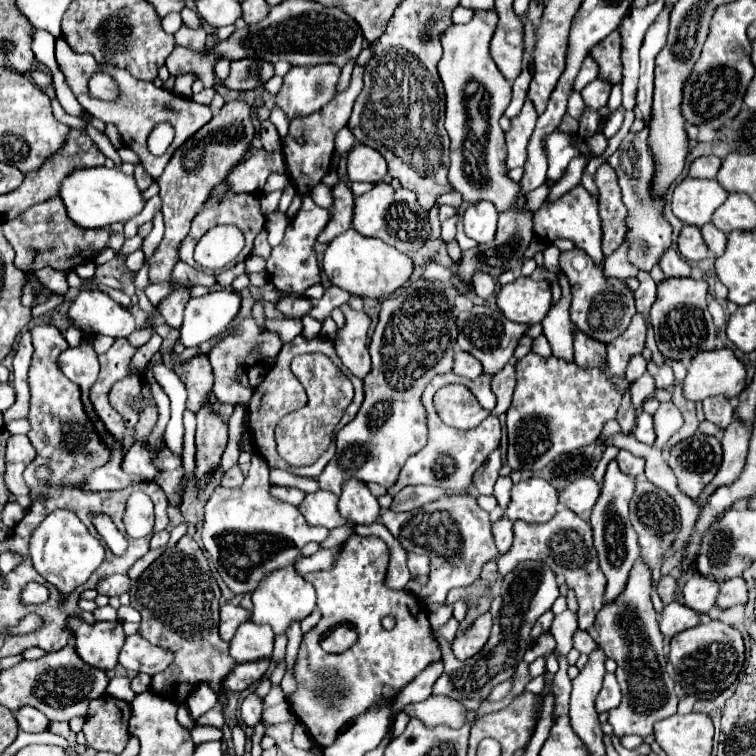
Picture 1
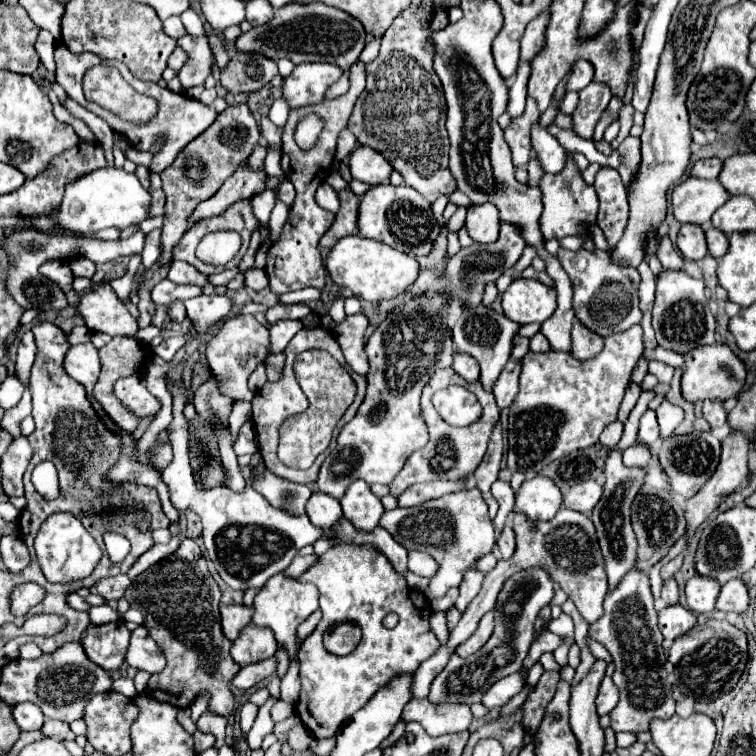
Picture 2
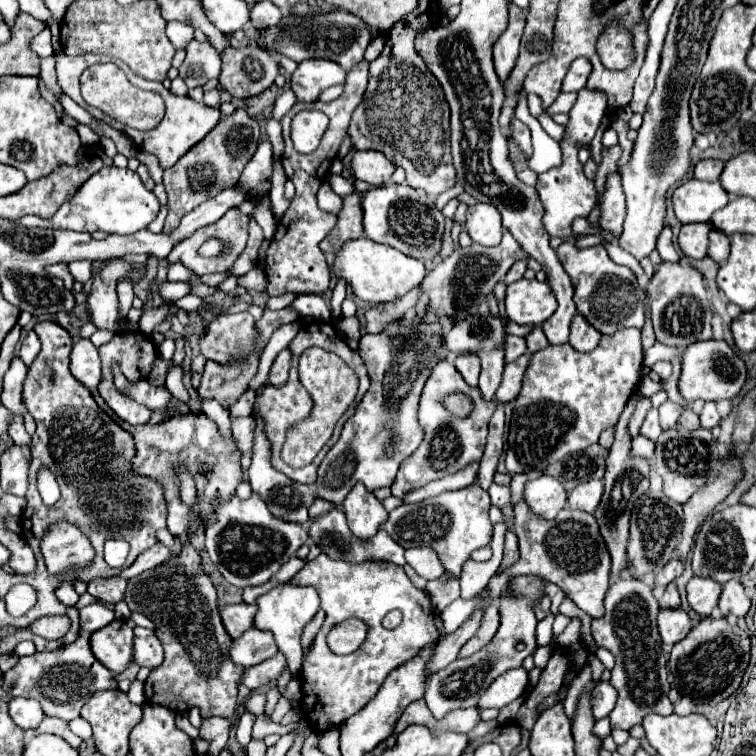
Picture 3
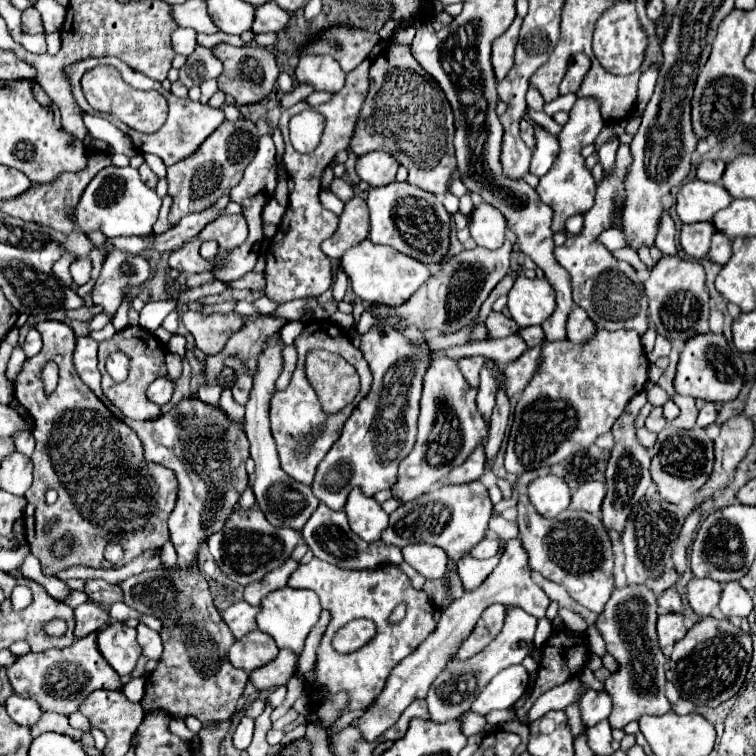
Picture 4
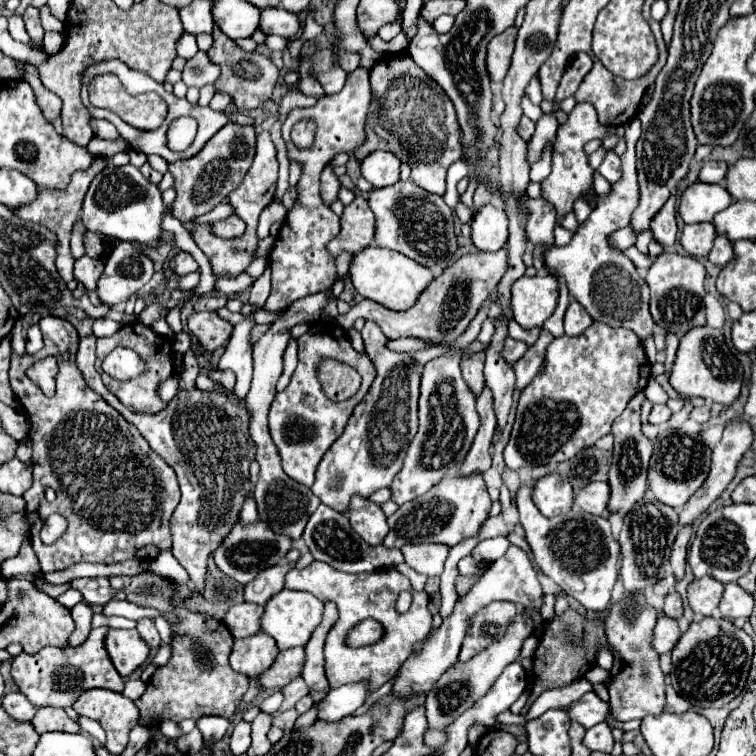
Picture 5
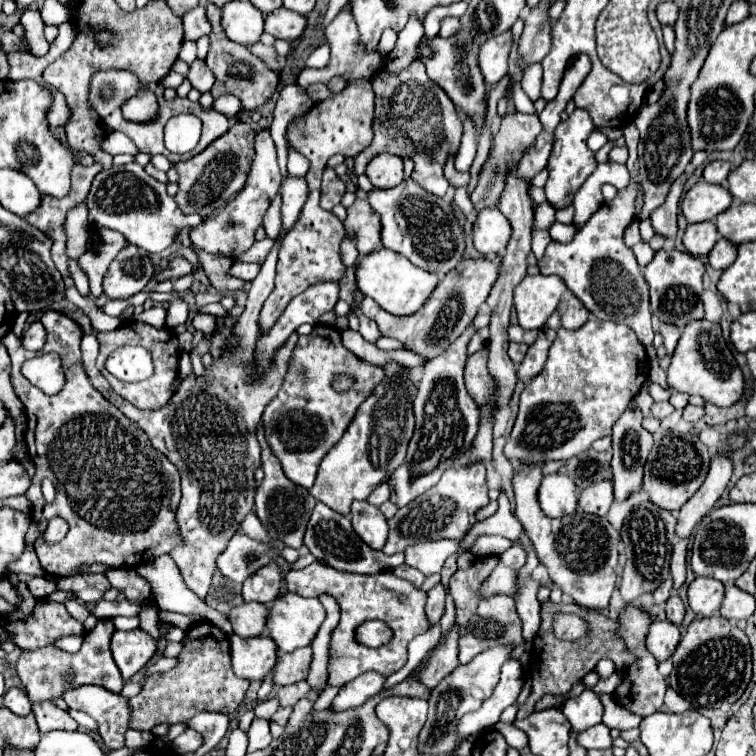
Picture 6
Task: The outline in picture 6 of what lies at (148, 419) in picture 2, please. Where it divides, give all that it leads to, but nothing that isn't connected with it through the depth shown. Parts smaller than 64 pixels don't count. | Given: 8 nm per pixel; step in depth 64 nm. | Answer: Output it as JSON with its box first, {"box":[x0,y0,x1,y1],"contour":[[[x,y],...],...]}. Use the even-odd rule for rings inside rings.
{"box":[106,346,152,382],"contour":[[[124,346],[114,350],[106,360],[106,370],[124,382],[138,382],[152,376],[150,352],[140,346]]]}

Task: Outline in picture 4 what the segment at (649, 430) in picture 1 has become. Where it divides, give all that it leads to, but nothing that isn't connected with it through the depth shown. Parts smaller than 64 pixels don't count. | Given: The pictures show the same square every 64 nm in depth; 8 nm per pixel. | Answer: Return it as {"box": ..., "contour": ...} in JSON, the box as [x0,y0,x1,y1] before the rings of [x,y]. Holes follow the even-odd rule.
{"box":[644,408,666,434],"contour":[[[652,408],[652,412],[650,412],[650,416],[646,418],[646,424],[644,424],[650,432],[654,432],[654,434],[658,434],[664,426],[666,426],[666,420],[664,420],[664,416],[662,416],[662,408]]]}

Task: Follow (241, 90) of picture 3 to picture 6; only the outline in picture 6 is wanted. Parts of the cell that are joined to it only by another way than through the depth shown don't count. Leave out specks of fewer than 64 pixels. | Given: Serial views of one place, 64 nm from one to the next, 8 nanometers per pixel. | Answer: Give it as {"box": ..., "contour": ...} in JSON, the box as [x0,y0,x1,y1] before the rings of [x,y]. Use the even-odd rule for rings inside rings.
{"box":[206,4,278,110],"contour":[[[206,4],[206,16],[212,24],[212,32],[210,32],[210,50],[206,56],[206,64],[212,68],[216,82],[212,86],[212,96],[220,96],[220,94],[232,94],[236,96],[244,110],[256,110],[262,104],[266,104],[270,100],[270,96],[274,94],[274,88],[278,84],[278,72],[274,72],[272,68],[268,68],[258,56],[250,54],[244,46],[228,40],[228,36],[224,34],[222,26],[220,26],[220,8],[216,8],[216,4]]]}

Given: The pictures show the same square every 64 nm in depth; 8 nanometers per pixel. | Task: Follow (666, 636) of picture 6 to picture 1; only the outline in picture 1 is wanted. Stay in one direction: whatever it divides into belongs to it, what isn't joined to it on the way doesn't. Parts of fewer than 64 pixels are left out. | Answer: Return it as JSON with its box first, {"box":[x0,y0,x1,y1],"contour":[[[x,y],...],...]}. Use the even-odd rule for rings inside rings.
{"box":[660,602,700,638],"contour":[[[672,602],[672,604],[664,606],[664,612],[660,616],[660,630],[668,638],[672,638],[674,634],[678,634],[682,630],[694,628],[698,624],[700,624],[700,614],[680,602]]]}

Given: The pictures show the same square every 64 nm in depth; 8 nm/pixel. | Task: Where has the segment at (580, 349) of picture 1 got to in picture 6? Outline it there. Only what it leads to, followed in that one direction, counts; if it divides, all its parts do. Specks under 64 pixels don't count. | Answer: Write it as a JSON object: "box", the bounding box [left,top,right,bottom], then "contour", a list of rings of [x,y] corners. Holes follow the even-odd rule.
{"box":[562,294,588,330],"contour":[[[566,294],[564,302],[566,302],[566,308],[562,310],[562,326],[566,330],[582,328],[588,322],[588,310],[584,308],[584,304],[574,294]]]}

